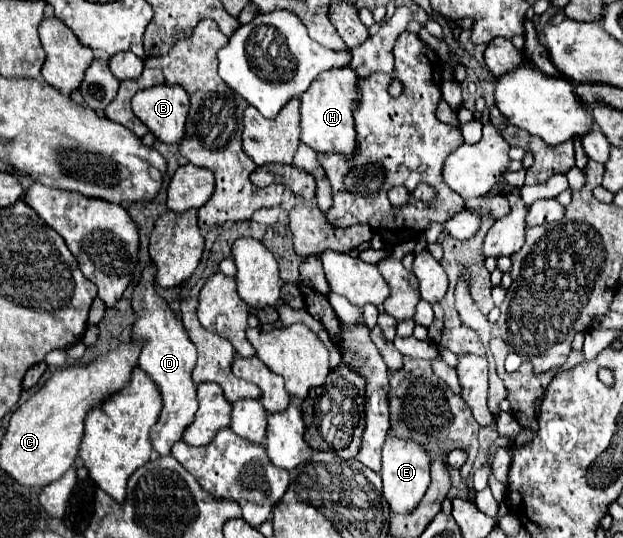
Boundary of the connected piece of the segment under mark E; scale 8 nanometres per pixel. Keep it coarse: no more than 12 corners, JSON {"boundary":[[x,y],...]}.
{"boundary":[[387,435],[383,495],[409,513],[431,483],[419,443]]}

